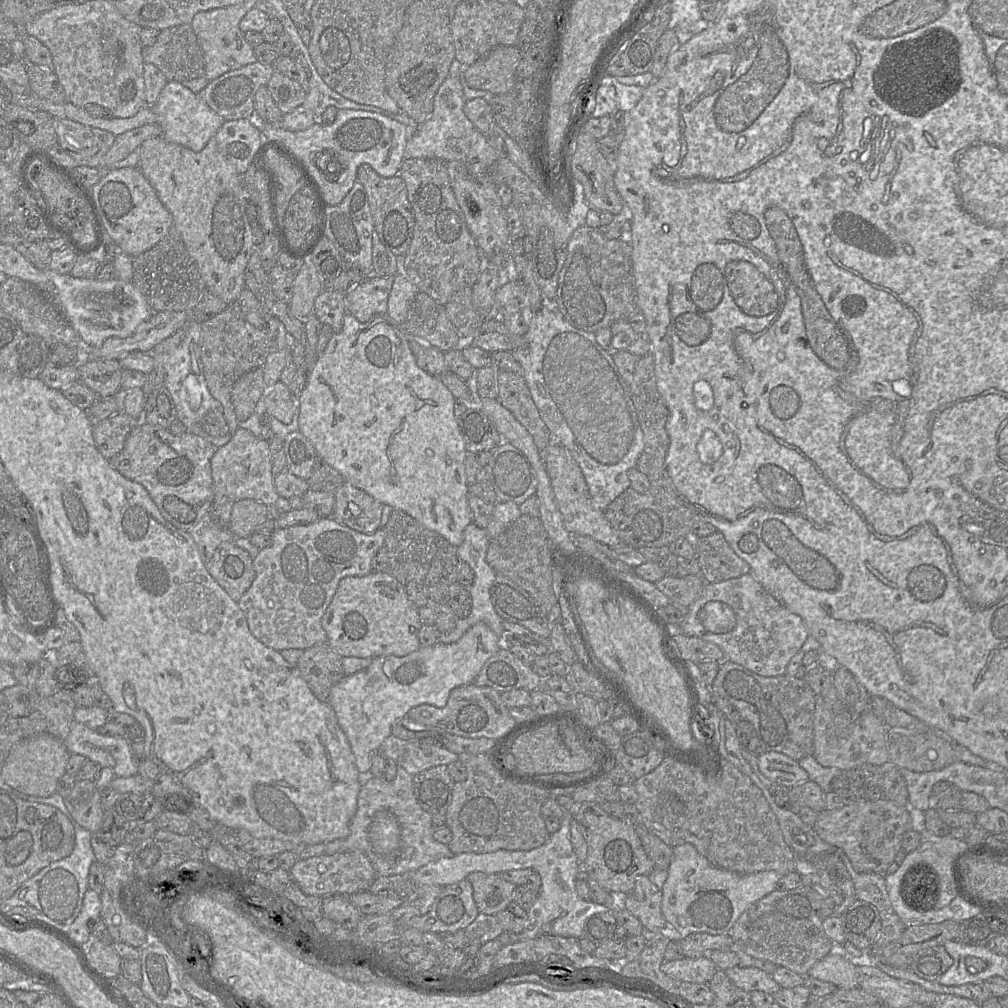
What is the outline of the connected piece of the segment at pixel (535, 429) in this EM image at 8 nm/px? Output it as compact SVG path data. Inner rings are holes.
M499 371L496 399L528 430L539 450L551 443L551 434L521 373Z

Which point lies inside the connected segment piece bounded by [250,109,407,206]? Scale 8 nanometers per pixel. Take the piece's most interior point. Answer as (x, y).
(359, 137)

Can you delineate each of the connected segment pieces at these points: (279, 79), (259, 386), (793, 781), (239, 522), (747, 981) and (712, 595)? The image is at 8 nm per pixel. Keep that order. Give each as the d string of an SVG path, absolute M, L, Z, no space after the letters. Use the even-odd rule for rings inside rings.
M278 71L273 73L266 88L283 115L302 106L306 99L302 85Z
M262 366L242 375L234 384L231 402L238 422L251 416L260 397L264 395L264 374Z
M766 751L758 756L758 766L761 772L778 785L791 788L803 784L809 775L795 760L783 753Z
M251 500L236 501L231 512L229 529L235 537L250 537L256 527L268 518L268 506Z
M734 967L725 970L725 974L738 988L750 993L752 991L763 991L774 995L781 987L772 978L772 975L755 967Z
M751 574L721 582L707 583L701 596L686 609L679 626L683 635L698 637L717 645L723 651L725 660L739 664L763 677L786 675L786 668L790 660L801 650L810 635L803 619L770 595Z

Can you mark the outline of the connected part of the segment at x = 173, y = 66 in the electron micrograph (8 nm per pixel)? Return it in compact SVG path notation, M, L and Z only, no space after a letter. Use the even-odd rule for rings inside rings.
M191 23L159 31L156 42L143 47L142 57L145 63L156 66L168 81L182 83L204 75L203 53Z

